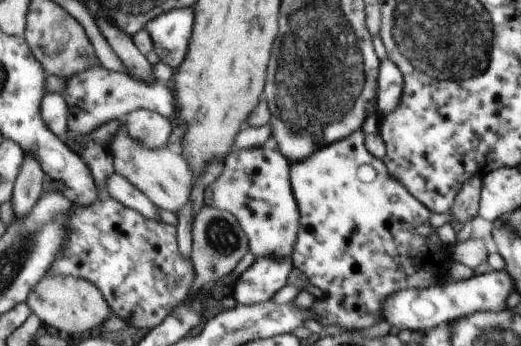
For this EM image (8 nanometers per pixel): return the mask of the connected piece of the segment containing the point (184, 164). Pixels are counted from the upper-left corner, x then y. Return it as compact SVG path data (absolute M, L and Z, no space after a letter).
M120 118L121 126L109 140L109 150L114 159L114 172L126 178L139 192L143 192L154 205L169 212L177 212L190 202L194 186L194 171L182 154L176 154L169 147L151 148L137 142L127 132L127 120Z

